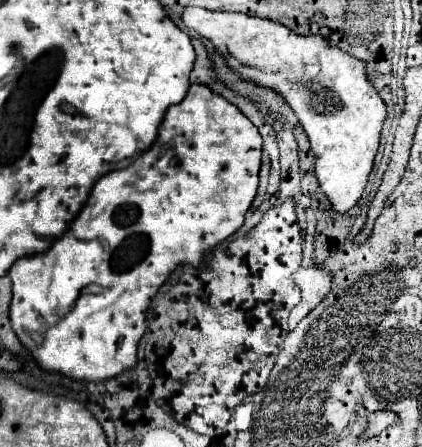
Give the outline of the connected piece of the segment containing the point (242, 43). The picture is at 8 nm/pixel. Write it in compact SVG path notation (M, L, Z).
M189 6L183 10L181 20L187 28L205 36L213 44L215 52L227 60L231 72L257 86L271 88L293 108L299 124L309 136L311 150L315 154L315 174L321 190L327 194L337 212L347 212L349 208L353 208L361 198L367 178L371 174L373 160L379 148L379 134L387 118L387 104L381 100L379 92L367 78L365 62L349 56L345 50L335 48L331 40L321 34L301 36L281 26L279 22L247 16L241 12L213 12L207 8Z

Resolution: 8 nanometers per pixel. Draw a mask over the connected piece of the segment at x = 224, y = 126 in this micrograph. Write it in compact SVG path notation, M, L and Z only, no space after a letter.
M193 84L189 88L187 96L179 104L175 104L167 110L167 114L159 126L159 136L153 142L153 146L145 154L141 154L141 158L137 158L131 166L127 166L123 170L109 172L109 174L105 174L105 178L97 180L97 186L93 186L93 194L89 196L85 210L81 210L81 214L77 216L77 222L73 222L73 226L69 226L69 230L49 248L49 252L37 254L33 258L23 258L21 262L11 266L11 270L9 270L9 276L13 280L13 300L11 300L11 308L9 308L11 328L17 334L17 338L21 340L21 344L37 360L39 368L43 368L45 372L63 374L71 380L85 380L85 382L103 382L103 380L111 380L127 370L133 370L137 366L137 344L139 344L141 336L145 334L145 314L147 314L147 308L149 308L151 300L155 298L157 290L165 284L165 280L171 276L171 272L177 266L183 266L183 264L189 264L193 268L203 266L205 254L209 250L213 250L215 246L219 246L221 242L225 242L231 234L235 234L243 226L245 212L249 210L249 206L255 198L255 192L257 192L259 166L261 166L261 134L251 124L251 120L247 116L243 116L231 102L213 94L207 86Z

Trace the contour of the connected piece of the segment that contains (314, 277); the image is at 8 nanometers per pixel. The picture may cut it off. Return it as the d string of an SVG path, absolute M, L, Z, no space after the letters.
M303 268L295 274L295 282L303 292L303 300L299 302L299 306L295 306L291 310L289 316L289 330L293 330L297 326L297 322L301 318L305 318L329 292L331 286L331 278L325 270L321 268Z

